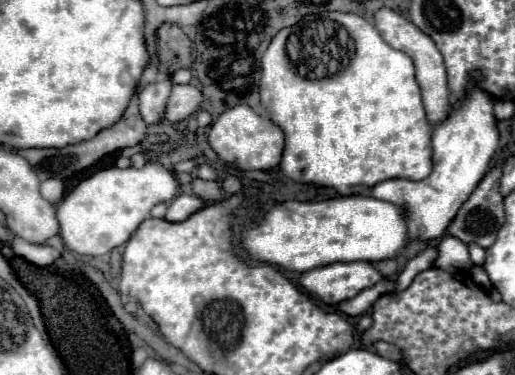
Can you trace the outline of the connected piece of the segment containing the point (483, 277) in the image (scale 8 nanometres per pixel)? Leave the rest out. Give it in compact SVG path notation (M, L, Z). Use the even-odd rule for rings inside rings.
M478 265L472 267L472 279L473 282L478 285L478 287L482 287L484 291L490 291L490 289L492 289L492 283L490 283L490 279L488 279L488 275L486 275L483 267L478 267Z

